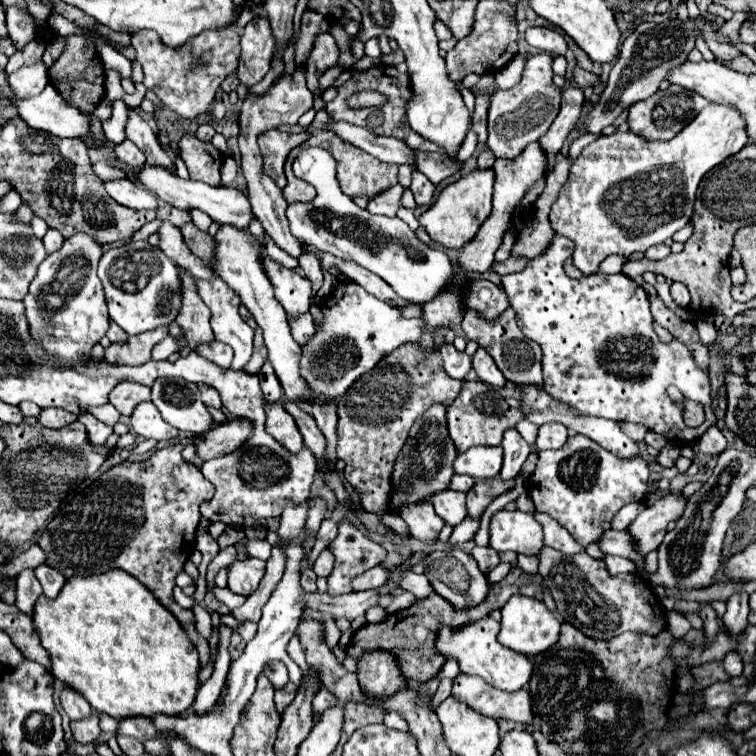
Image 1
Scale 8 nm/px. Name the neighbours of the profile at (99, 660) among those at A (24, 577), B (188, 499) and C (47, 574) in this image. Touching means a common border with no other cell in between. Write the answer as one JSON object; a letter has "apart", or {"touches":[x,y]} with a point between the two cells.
{"A":{"touches":[34,603]},"B":{"touches":[155,599]},"C":{"touches":[57,594]}}

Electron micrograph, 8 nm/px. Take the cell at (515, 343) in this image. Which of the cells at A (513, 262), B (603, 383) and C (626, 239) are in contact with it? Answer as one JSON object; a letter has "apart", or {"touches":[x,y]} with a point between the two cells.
{"A":"apart","B":{"touches":[533,341]},"C":"apart"}

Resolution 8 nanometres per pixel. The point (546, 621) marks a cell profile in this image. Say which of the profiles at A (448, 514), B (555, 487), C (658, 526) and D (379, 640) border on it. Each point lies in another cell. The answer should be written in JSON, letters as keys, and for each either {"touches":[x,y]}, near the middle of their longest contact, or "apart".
{"A":"apart","B":"apart","C":"apart","D":{"touches":[508,599]}}

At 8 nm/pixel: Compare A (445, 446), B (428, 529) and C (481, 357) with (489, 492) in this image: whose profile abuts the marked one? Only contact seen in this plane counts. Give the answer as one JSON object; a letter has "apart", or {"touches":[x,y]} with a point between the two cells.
{"A":"apart","B":"apart","C":"apart"}

